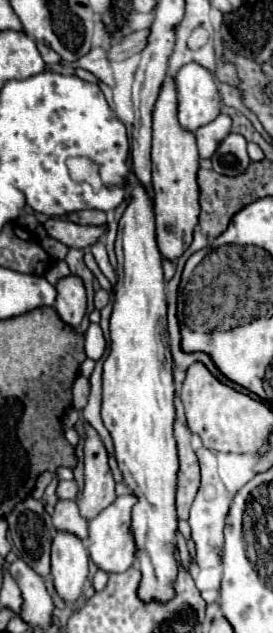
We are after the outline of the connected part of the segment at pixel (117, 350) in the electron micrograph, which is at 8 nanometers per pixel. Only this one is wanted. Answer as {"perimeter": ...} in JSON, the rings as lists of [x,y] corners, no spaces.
{"perimeter":[[[137,184],[131,192],[131,206],[127,206],[115,242],[117,254],[117,290],[111,314],[111,352],[103,364],[103,408],[101,418],[109,430],[115,446],[117,466],[123,474],[123,482],[137,496],[137,504],[131,510],[131,534],[135,540],[137,568],[141,570],[141,582],[137,588],[137,598],[145,604],[149,602],[169,602],[175,598],[175,578],[179,572],[177,560],[177,510],[175,510],[175,490],[179,474],[179,458],[173,438],[173,362],[167,338],[167,304],[165,304],[165,282],[161,268],[161,254],[155,242],[155,220],[153,204],[147,198],[147,190]]]}

